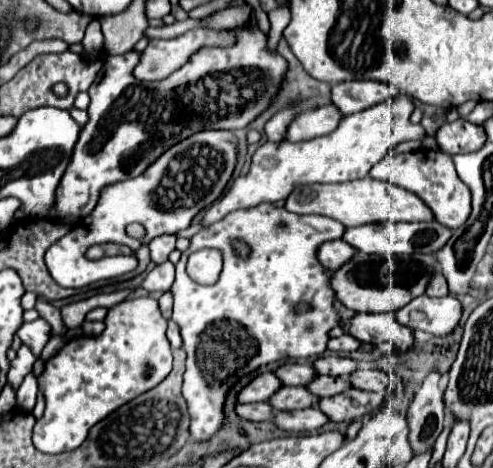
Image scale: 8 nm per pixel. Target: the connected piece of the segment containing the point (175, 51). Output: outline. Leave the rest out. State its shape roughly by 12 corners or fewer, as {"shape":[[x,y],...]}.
{"shape":[[194,29],[152,39],[136,79],[174,73],[204,45],[230,45],[230,31]]}

